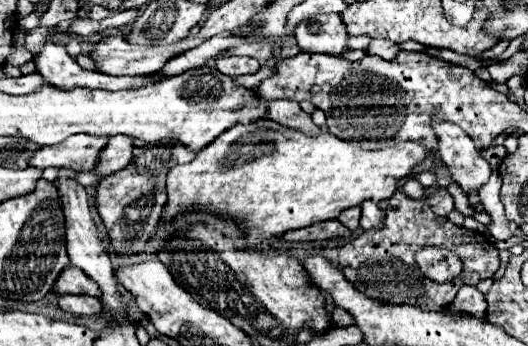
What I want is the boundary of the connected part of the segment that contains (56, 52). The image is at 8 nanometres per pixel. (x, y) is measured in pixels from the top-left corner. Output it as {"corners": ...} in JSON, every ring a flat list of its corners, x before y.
{"corners":[[45,37,43,41,43,47,39,53,35,53,33,57,33,63,37,67,37,71,43,75,43,79,53,85,53,87,59,87,59,89,73,89,73,87,89,87,89,89,107,89,107,91,117,91,117,89,135,89,135,87,143,87,143,85,151,85,151,83,159,83,165,79,165,75,159,75,159,73,153,73,153,75,125,75,125,77,111,77,111,75,105,75,105,73,99,73,99,71,85,71,81,69,69,55,67,51,53,43,53,37]]}

